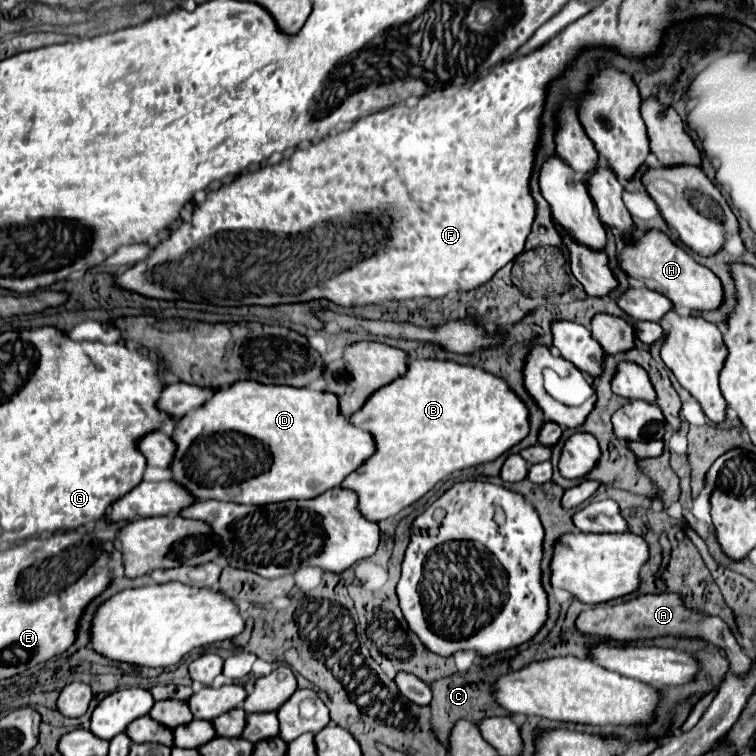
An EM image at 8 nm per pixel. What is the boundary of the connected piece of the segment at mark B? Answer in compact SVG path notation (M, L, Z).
M408 360L406 374L400 376L400 380L378 388L348 422L374 436L376 454L350 472L340 486L356 492L358 510L362 510L366 520L380 522L422 498L436 482L452 472L496 460L518 444L528 434L528 408L514 396L502 378L488 374L482 368L448 360Z

